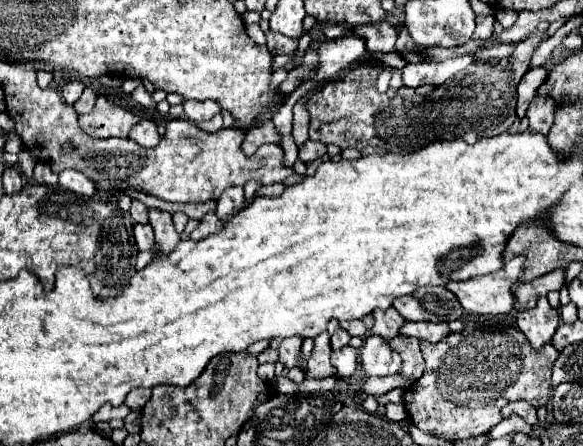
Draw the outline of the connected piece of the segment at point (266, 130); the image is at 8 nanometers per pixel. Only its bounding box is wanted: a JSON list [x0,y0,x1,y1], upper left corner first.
[242,119,280,157]

